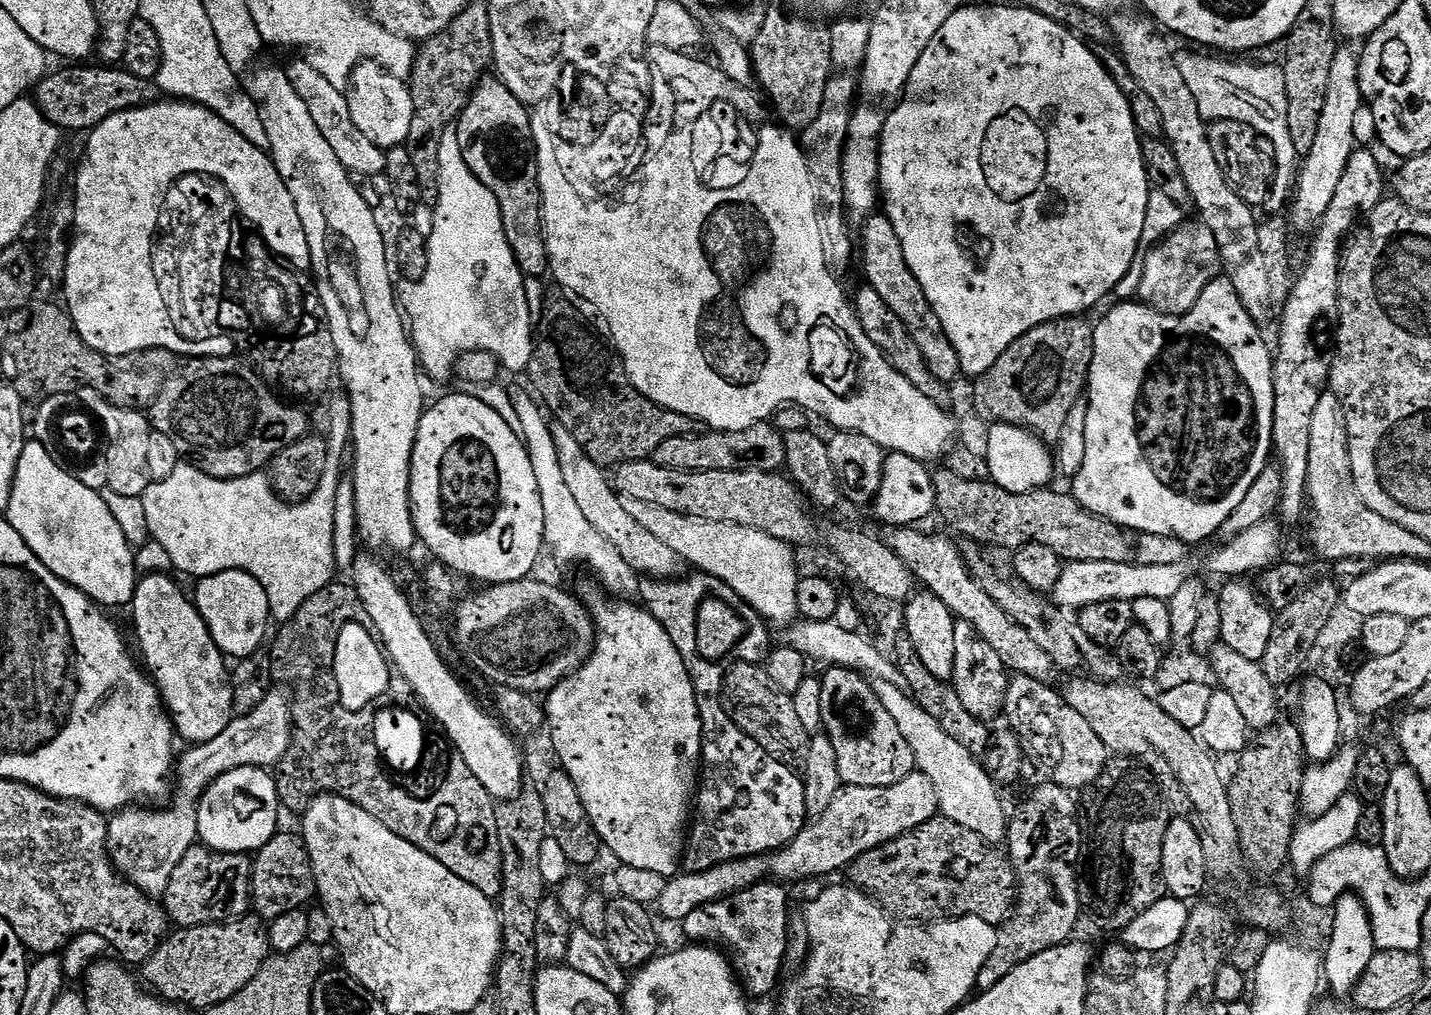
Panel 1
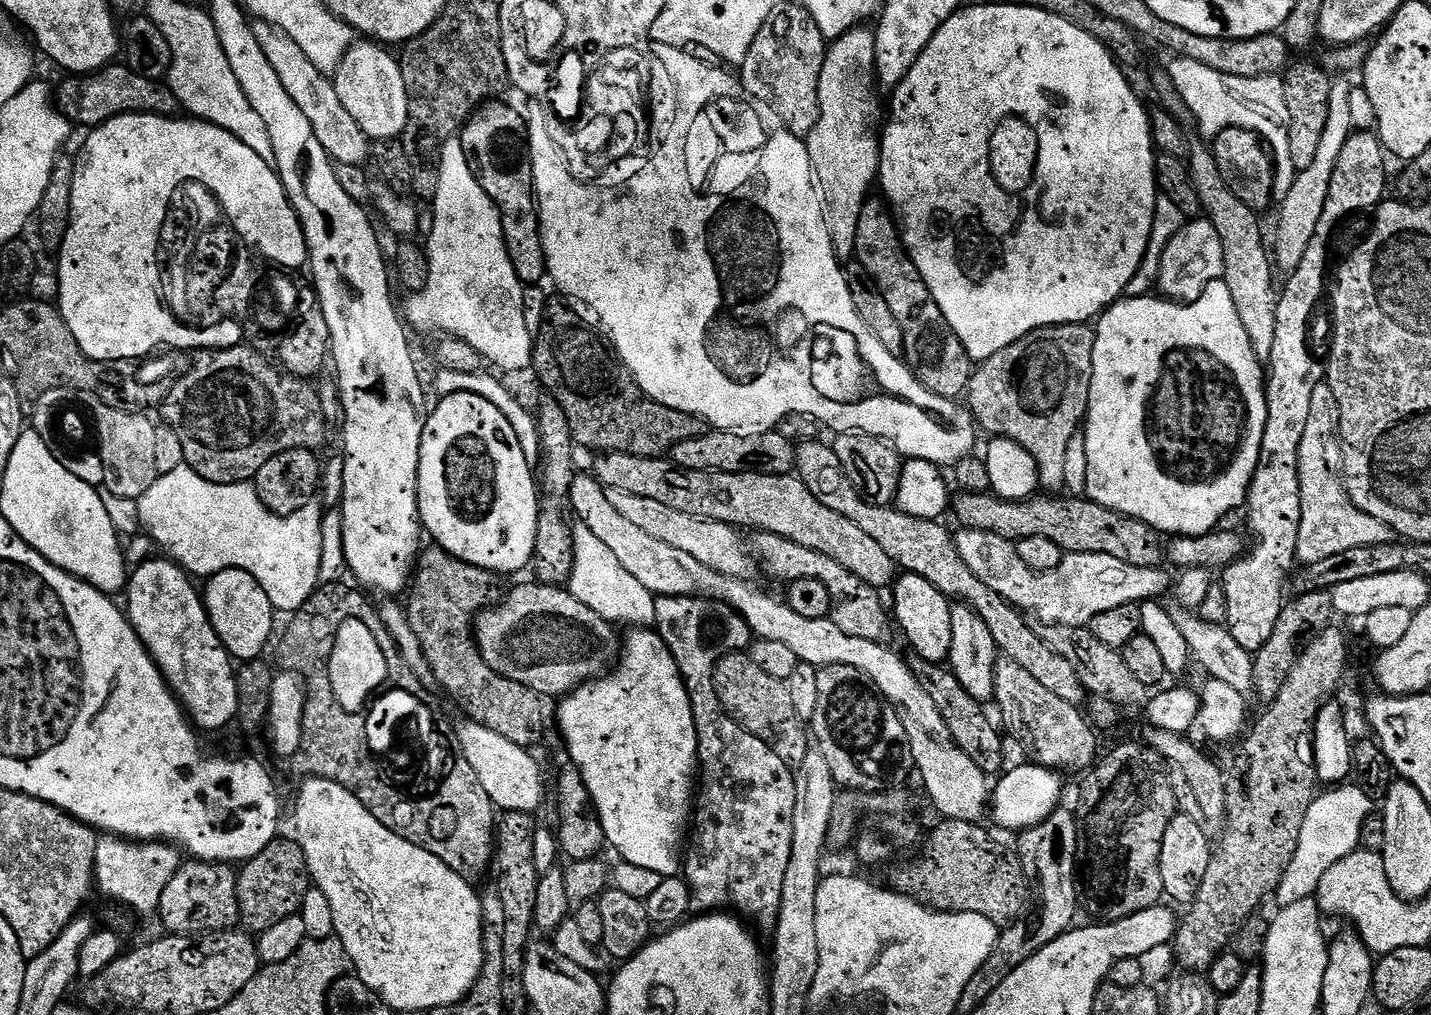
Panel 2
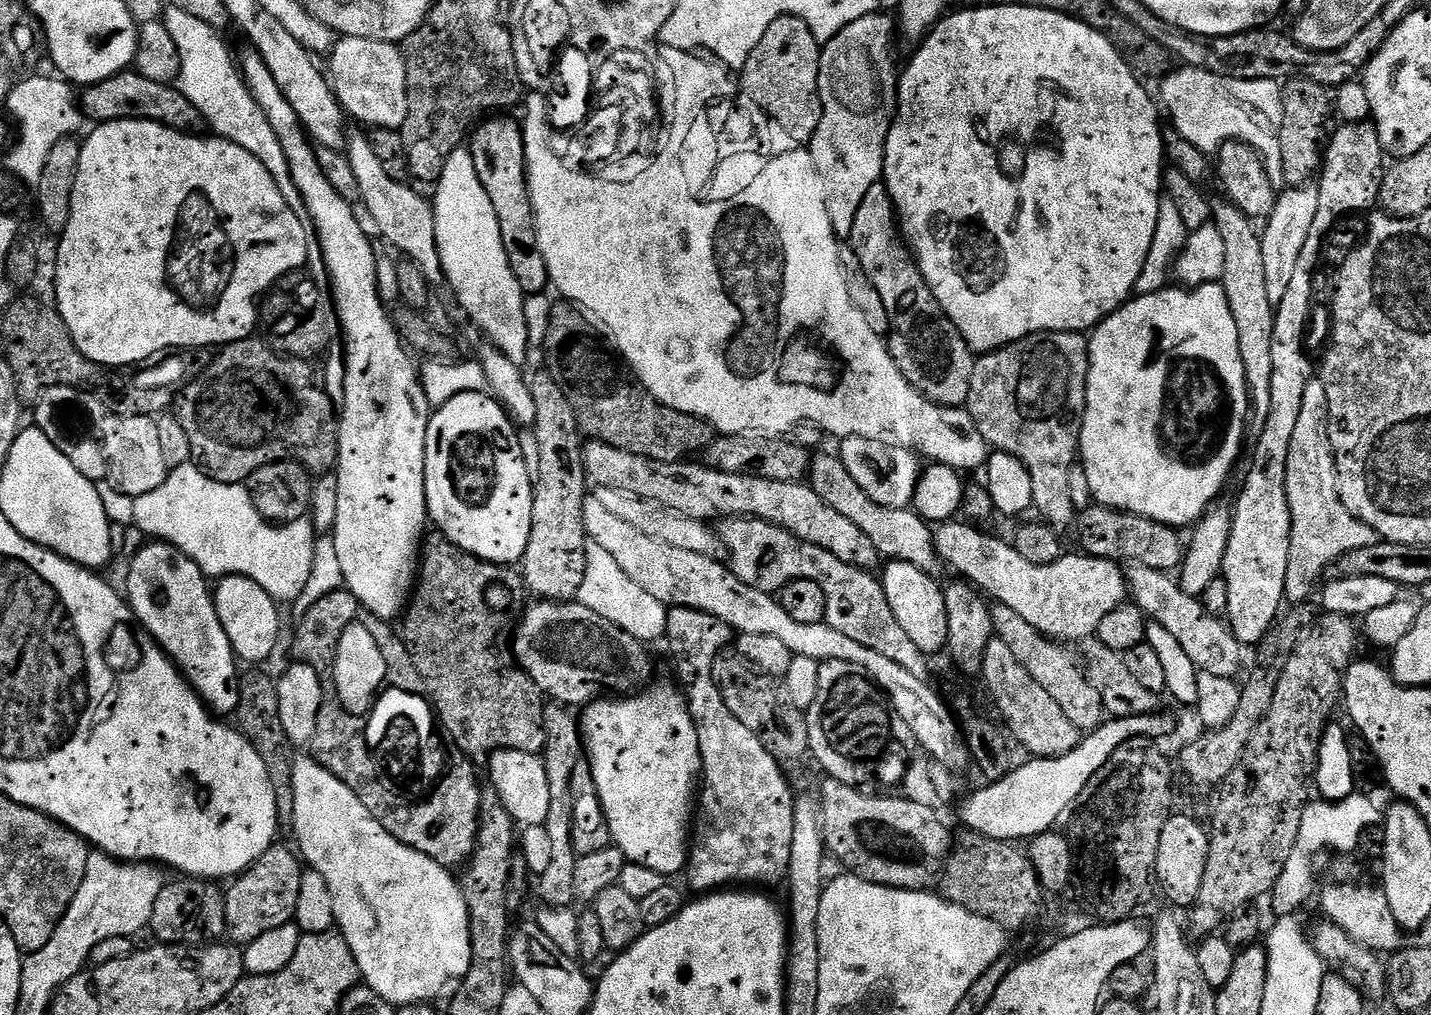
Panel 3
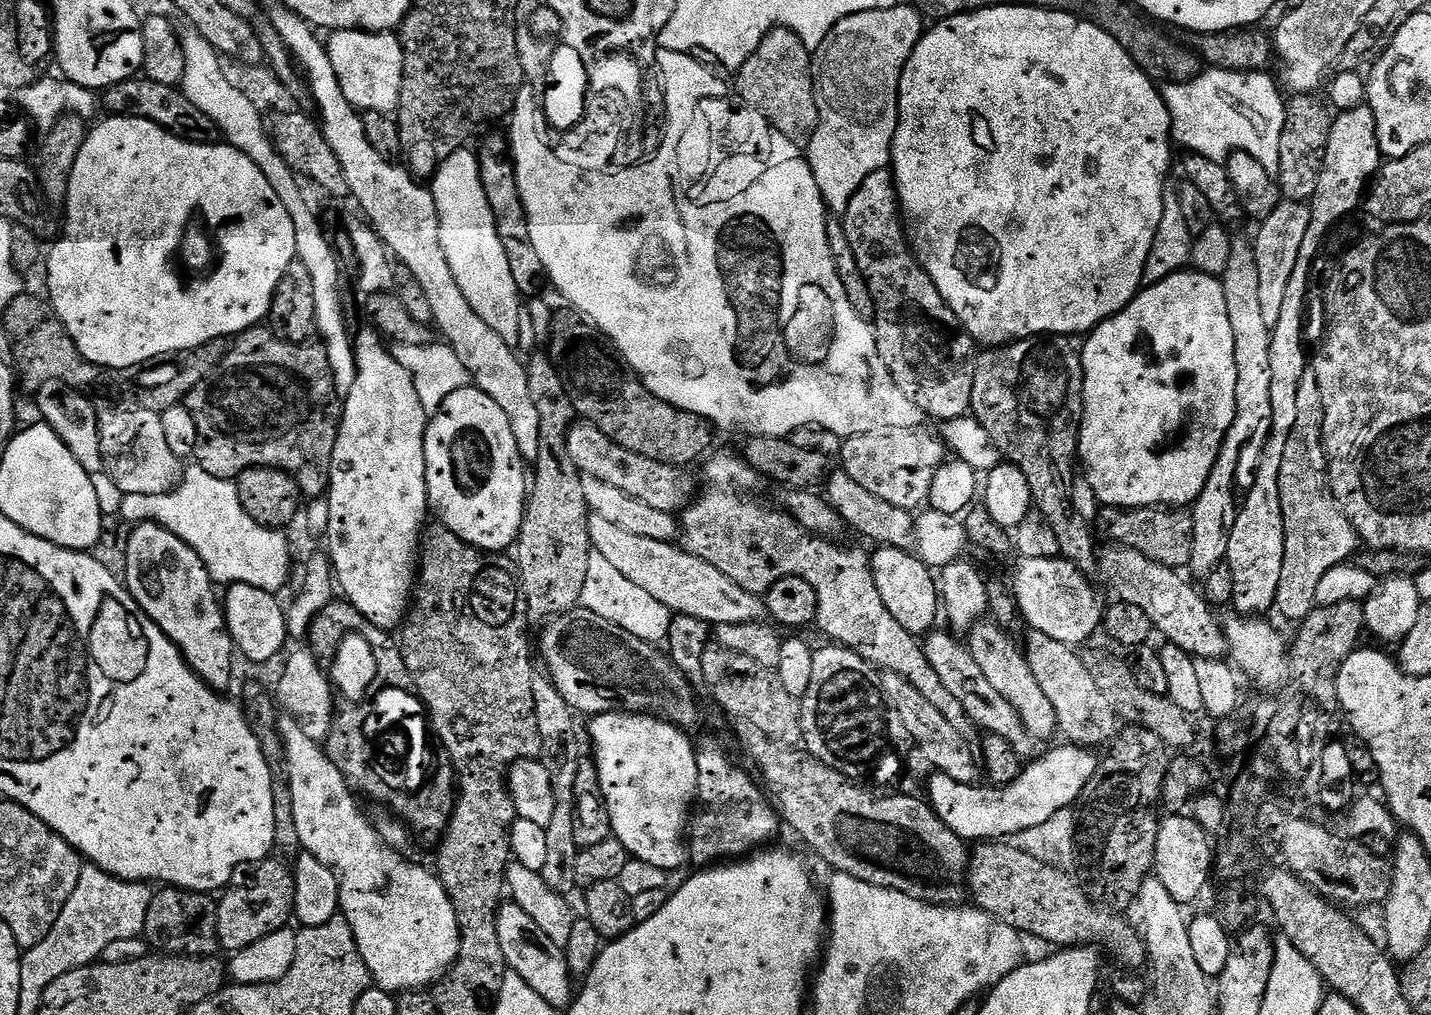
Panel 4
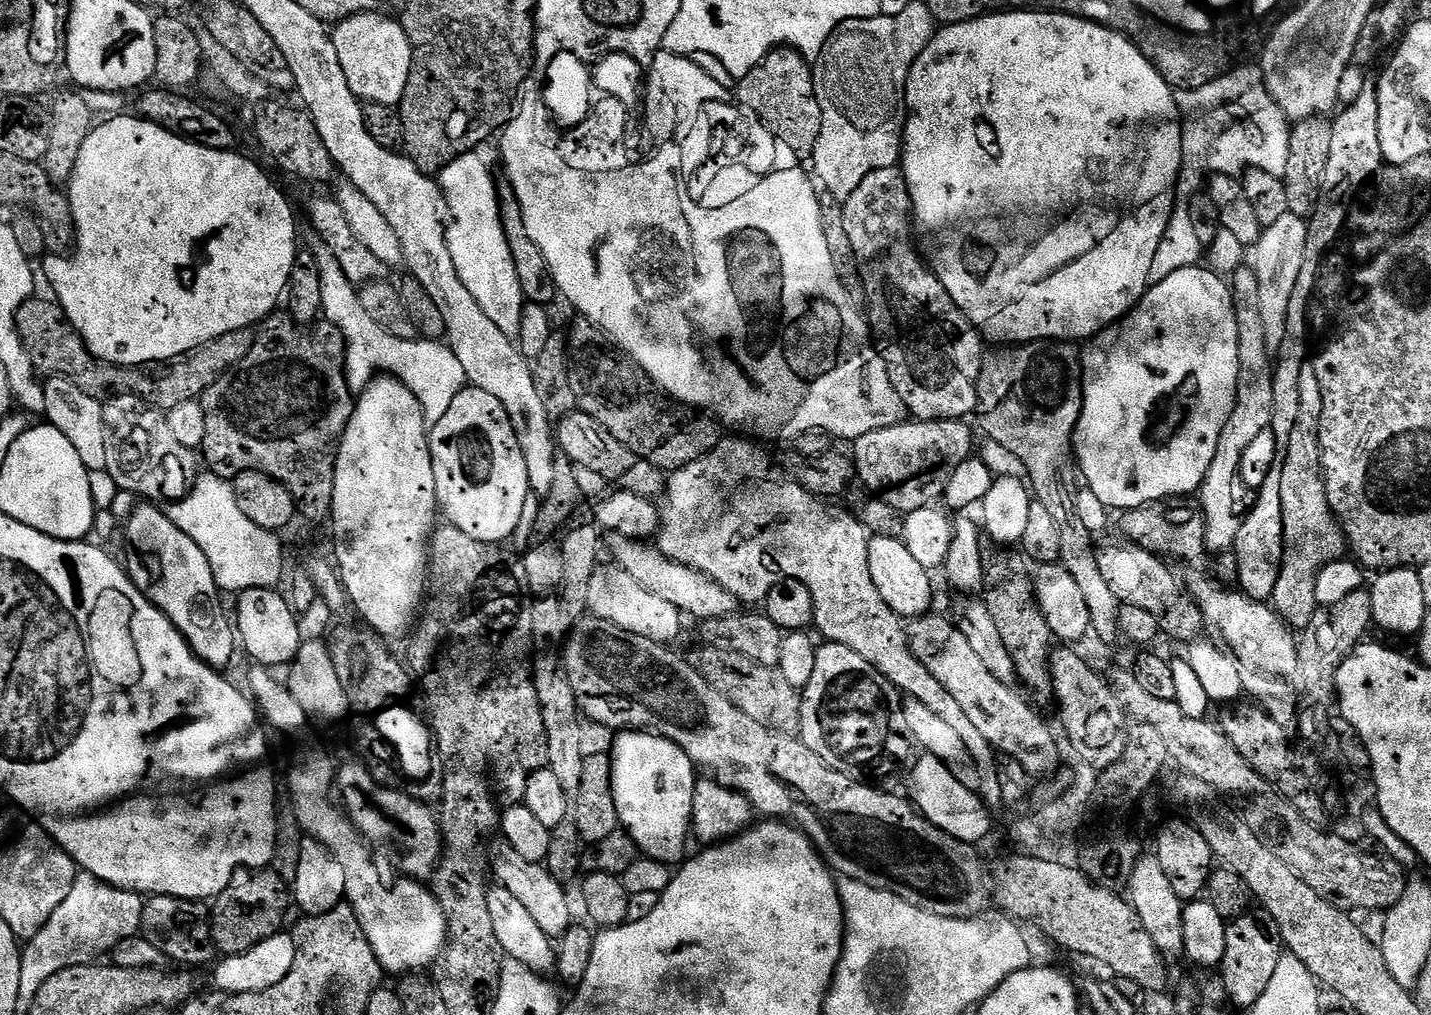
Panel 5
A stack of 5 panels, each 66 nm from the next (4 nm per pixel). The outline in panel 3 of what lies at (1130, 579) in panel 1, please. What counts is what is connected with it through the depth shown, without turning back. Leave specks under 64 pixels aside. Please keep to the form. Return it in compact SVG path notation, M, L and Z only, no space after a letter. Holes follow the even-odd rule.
M944 522L935 529L936 553L941 561L961 572L964 575L961 577L979 588L985 597L1010 606L1010 610L1026 618L1034 630L1057 642L1079 642L1095 637L1098 622L1102 622L1114 606L1125 603L1129 595L1125 569L1115 560L1064 554L1049 564L1026 562L1009 541L1007 544L996 536L987 536L987 531L968 522L956 523Z

